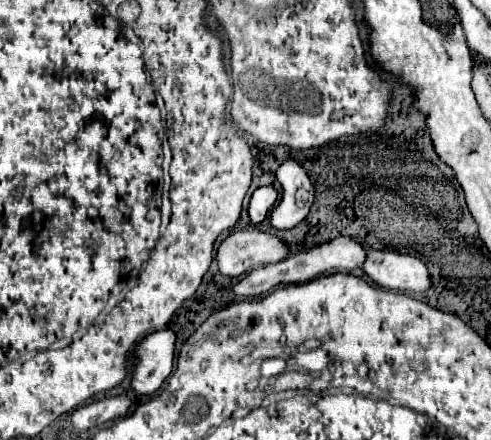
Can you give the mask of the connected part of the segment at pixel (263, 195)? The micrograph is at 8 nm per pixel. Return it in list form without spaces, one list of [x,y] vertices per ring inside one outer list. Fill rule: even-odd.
[[[262,186],[262,188],[258,188],[254,194],[252,194],[252,198],[250,198],[250,204],[248,204],[248,216],[250,216],[250,220],[254,222],[254,224],[260,224],[264,218],[266,218],[266,214],[268,214],[268,210],[272,208],[272,204],[276,202],[276,190],[272,188],[272,186]]]

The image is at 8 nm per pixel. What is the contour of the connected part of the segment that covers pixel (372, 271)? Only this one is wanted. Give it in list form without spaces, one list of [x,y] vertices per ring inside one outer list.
[[[370,250],[364,272],[386,290],[422,294],[432,288],[432,276],[426,264],[410,254]]]

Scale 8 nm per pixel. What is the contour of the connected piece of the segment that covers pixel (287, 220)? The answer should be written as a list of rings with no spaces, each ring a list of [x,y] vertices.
[[[288,158],[276,170],[276,180],[282,186],[282,198],[272,210],[272,226],[288,230],[302,222],[314,202],[314,184],[308,178],[302,162]]]

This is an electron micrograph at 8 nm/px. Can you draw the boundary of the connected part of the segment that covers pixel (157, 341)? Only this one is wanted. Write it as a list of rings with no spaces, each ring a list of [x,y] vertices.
[[[166,328],[166,330],[156,330],[152,334],[148,334],[142,344],[136,350],[136,368],[132,374],[132,388],[140,394],[154,394],[164,380],[170,376],[172,366],[174,366],[174,342],[176,342],[176,334]]]

